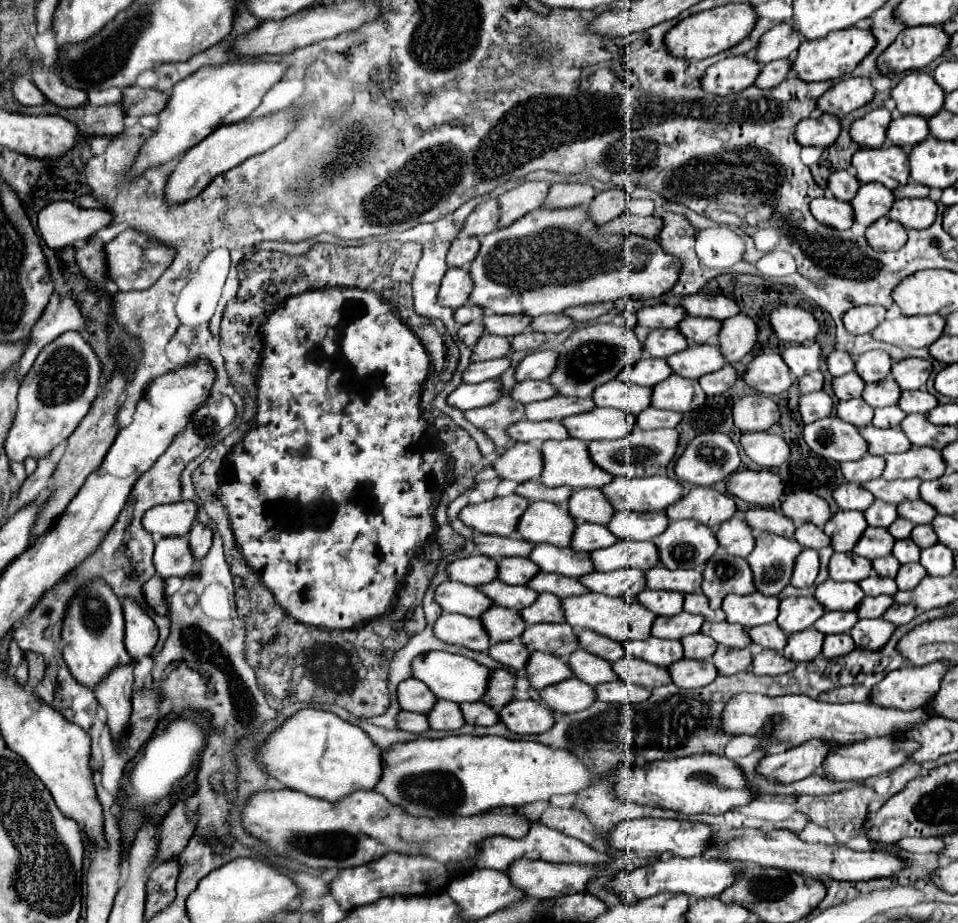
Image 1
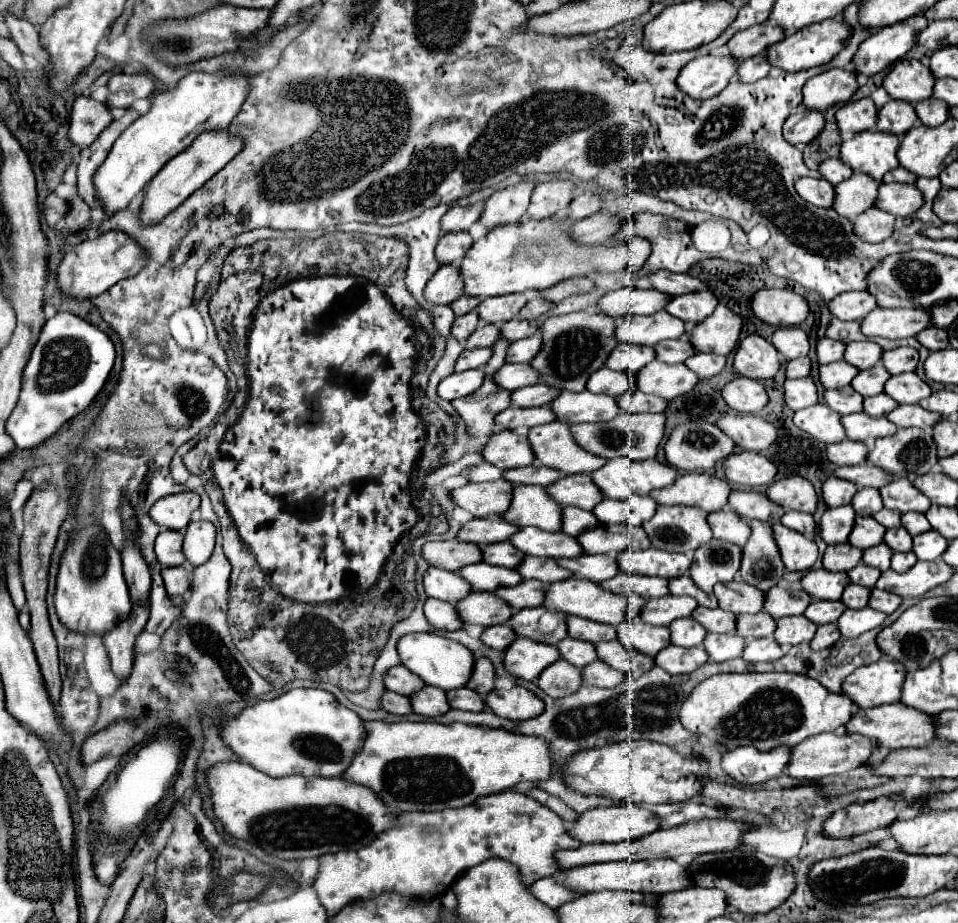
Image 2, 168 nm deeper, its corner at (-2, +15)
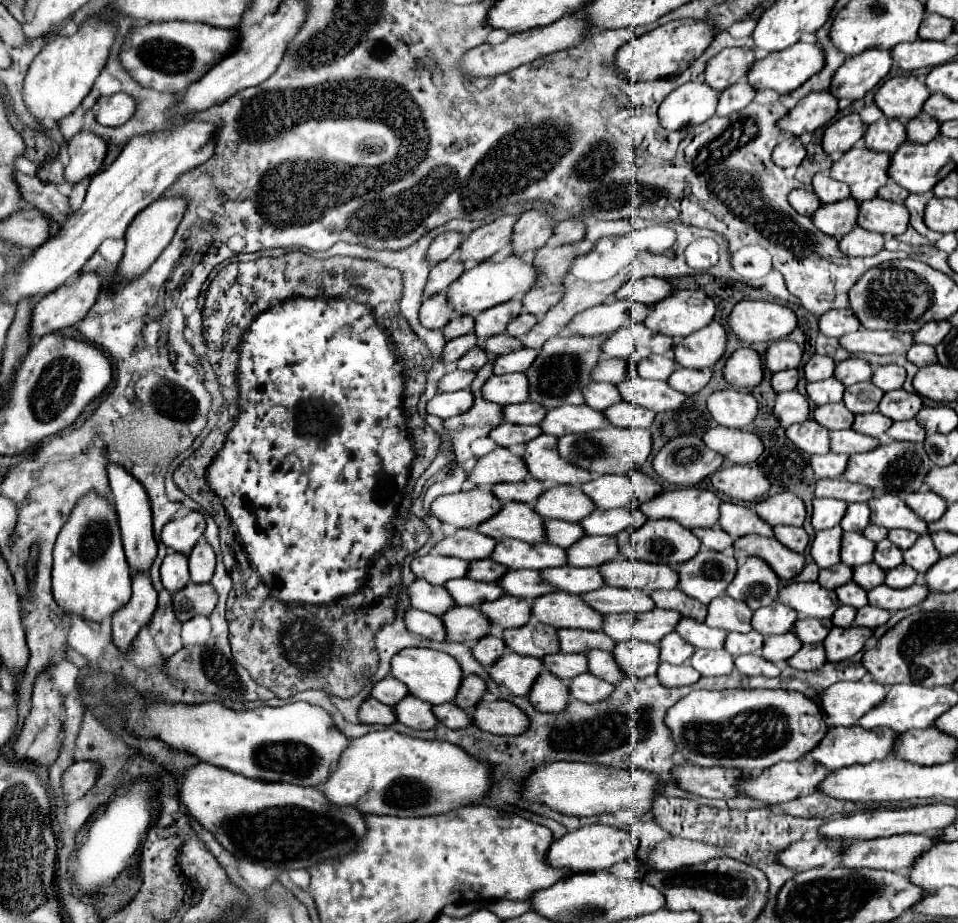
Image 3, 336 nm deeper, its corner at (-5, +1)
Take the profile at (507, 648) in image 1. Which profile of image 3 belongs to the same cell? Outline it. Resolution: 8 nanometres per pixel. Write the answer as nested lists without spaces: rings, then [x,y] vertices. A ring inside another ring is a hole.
[[[486,635],[472,647],[472,655],[478,663],[482,663],[484,667],[490,667],[490,663],[494,663],[504,653],[504,649],[506,649],[506,645],[500,637]]]

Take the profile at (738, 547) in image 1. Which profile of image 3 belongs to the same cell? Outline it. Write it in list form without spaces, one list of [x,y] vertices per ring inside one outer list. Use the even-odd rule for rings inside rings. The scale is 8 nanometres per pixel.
[[[710,527],[710,529],[692,529],[692,533],[700,539],[702,547],[712,549],[712,551],[730,551],[734,541],[730,535],[726,535],[726,531],[722,531],[720,527]]]

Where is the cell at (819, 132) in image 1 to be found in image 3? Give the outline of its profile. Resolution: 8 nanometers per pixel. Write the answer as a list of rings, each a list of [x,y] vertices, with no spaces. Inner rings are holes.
[[[786,137],[782,143],[776,145],[776,149],[772,151],[772,161],[778,167],[798,167],[802,163],[802,159],[806,157],[806,149],[802,145],[802,141],[798,137]]]

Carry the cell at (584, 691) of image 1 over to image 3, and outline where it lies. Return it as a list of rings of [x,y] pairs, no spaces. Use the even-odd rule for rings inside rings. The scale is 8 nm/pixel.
[[[542,671],[528,693],[528,701],[542,713],[558,713],[568,703],[568,687],[550,671]]]

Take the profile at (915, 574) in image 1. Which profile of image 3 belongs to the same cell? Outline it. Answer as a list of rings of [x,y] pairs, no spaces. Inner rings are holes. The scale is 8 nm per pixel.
[[[902,563],[902,565],[898,565],[898,567],[890,569],[890,571],[886,571],[884,585],[894,587],[894,589],[906,589],[906,587],[914,585],[916,579],[918,579],[918,573],[916,573],[912,567],[908,567],[908,565]]]

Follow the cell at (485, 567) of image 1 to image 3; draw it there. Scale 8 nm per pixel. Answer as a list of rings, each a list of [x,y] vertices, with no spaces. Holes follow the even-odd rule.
[[[428,553],[424,557],[414,557],[410,569],[418,579],[424,579],[432,585],[442,585],[450,579],[464,577],[468,571],[468,563],[462,559]]]

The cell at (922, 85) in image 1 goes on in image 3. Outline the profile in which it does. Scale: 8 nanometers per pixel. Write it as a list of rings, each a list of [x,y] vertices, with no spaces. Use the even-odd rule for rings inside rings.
[[[896,75],[876,91],[874,103],[886,117],[908,121],[922,111],[928,95],[928,87],[914,75]]]

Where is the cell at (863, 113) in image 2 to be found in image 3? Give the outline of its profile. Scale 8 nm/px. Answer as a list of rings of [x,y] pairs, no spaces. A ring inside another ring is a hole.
[[[856,113],[844,115],[830,123],[822,135],[822,149],[835,162],[864,135],[864,125]]]

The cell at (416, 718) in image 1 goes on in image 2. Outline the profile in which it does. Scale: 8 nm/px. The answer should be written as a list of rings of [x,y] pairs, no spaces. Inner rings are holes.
[[[385,691],[383,699],[381,699],[381,707],[389,713],[395,713],[395,715],[409,715],[413,711],[409,697],[393,693],[393,691]]]

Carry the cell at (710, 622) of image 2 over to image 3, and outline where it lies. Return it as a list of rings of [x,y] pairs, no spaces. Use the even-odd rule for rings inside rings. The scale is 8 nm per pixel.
[[[682,617],[678,621],[678,627],[674,629],[684,641],[692,643],[694,649],[722,649],[724,639],[726,639],[726,631],[718,631],[718,629],[710,629],[704,623],[698,623],[694,619],[686,619]]]

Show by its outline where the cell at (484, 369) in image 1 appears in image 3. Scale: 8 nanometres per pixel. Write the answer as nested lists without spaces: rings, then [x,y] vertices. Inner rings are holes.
[[[450,371],[446,373],[440,381],[438,381],[438,391],[440,393],[448,393],[448,391],[460,391],[460,389],[468,389],[472,379],[474,379],[474,371]]]

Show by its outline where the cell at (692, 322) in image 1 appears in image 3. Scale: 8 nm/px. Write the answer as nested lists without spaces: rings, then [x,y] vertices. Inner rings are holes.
[[[674,289],[666,299],[650,305],[644,325],[678,343],[686,335],[706,327],[714,319],[714,313],[714,301],[704,293]]]

